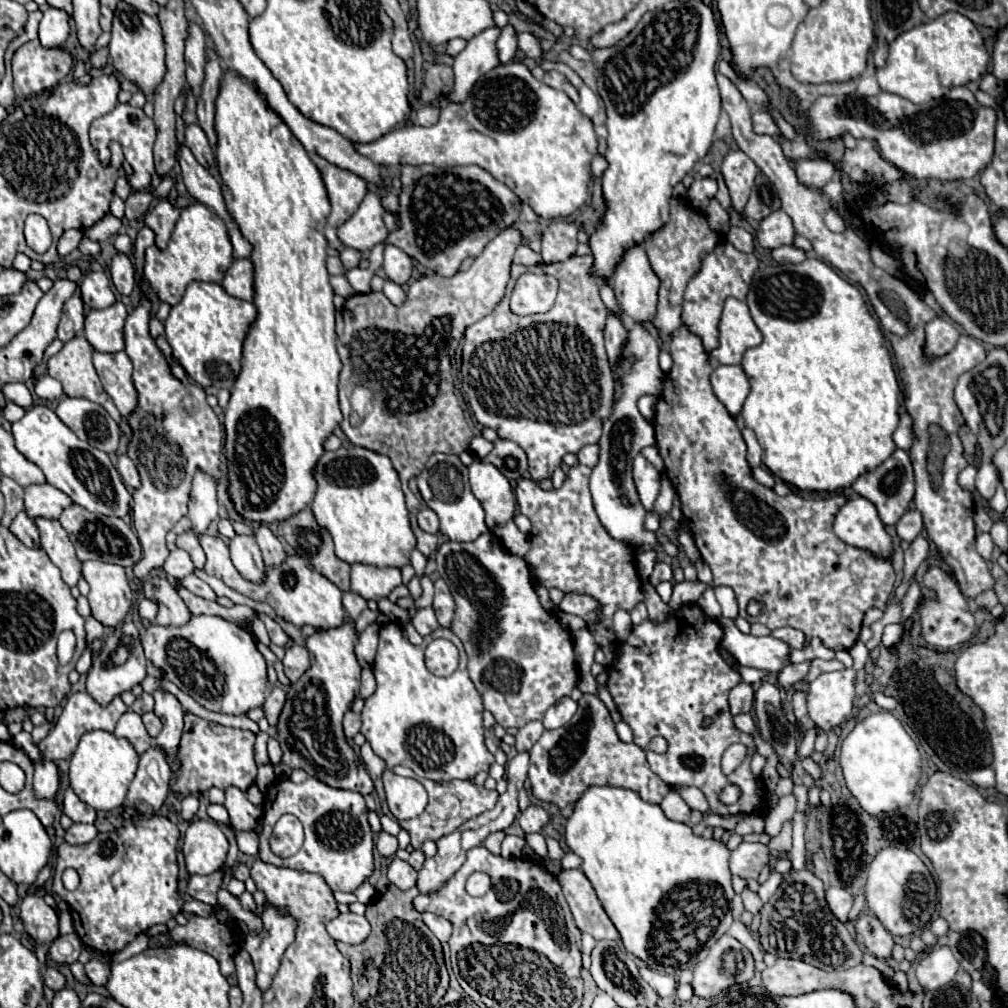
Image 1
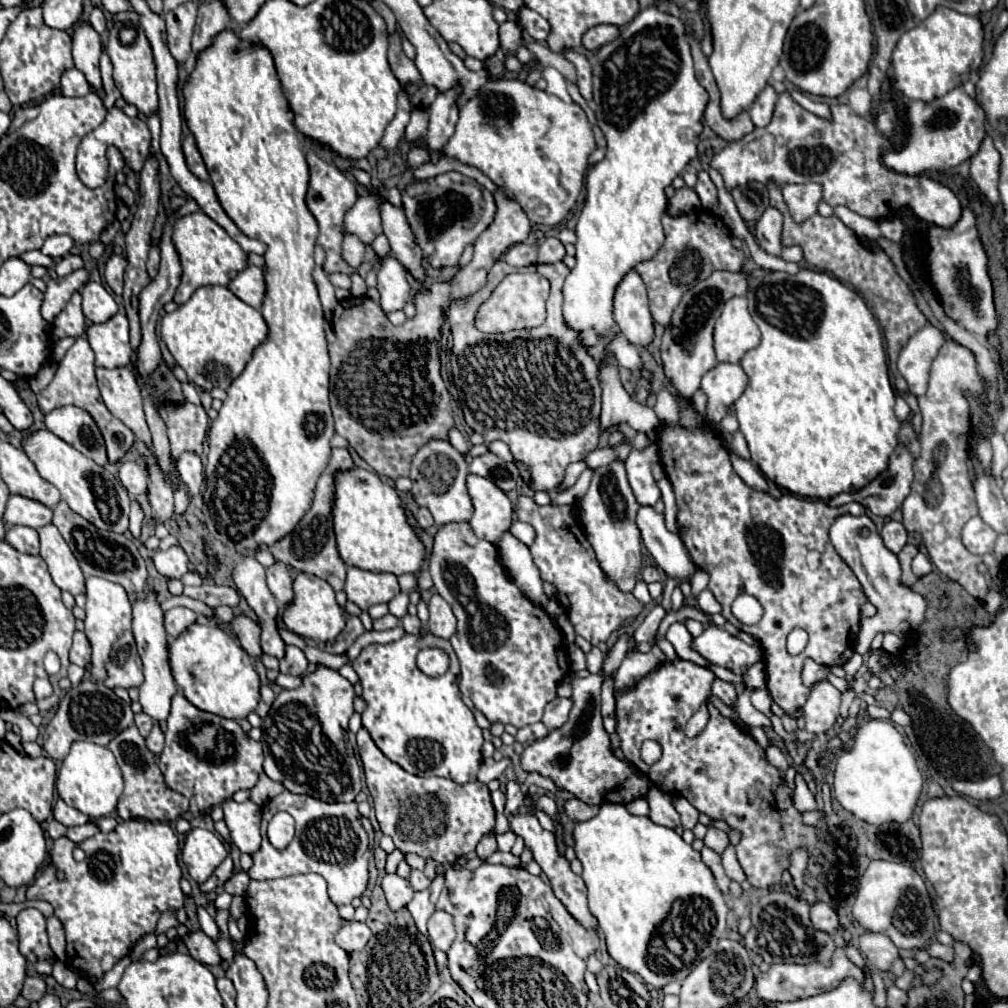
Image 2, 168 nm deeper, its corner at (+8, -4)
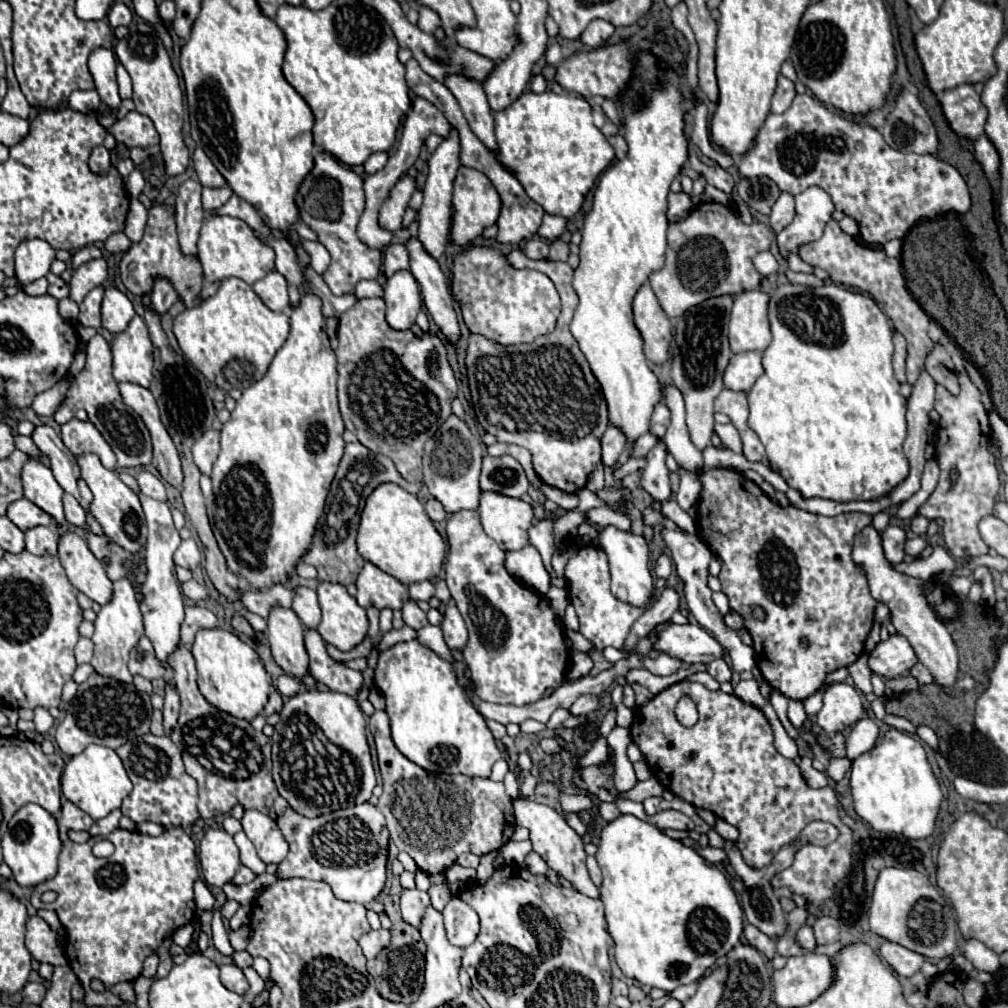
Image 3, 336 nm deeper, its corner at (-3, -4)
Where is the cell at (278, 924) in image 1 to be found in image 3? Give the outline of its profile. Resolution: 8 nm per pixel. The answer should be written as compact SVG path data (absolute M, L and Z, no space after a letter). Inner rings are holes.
M202 880L194 882L194 900L196 900L196 906L202 908L202 910L212 910L214 908L214 896L210 894L208 886Z

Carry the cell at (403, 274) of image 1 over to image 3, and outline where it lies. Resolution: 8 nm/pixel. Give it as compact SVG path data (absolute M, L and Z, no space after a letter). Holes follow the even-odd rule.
M400 270L386 282L386 322L392 330L410 330L418 312L422 310L422 298L416 278Z

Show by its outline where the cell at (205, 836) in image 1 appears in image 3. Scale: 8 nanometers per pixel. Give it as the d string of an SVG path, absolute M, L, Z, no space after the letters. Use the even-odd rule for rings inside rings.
M208 830L200 842L200 866L204 880L212 886L232 882L238 872L238 846L226 830Z

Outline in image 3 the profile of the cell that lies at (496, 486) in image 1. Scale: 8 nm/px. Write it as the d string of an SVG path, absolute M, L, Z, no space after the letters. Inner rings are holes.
M496 492L480 496L478 514L490 538L502 544L502 550L520 550L528 546L528 528L532 526L532 506L518 498L508 498Z

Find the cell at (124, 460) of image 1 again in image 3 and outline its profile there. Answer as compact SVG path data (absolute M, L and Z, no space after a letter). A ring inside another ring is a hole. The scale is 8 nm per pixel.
M142 470L142 472L138 474L136 482L138 482L142 494L146 494L146 496L150 496L150 498L154 498L154 500L162 500L162 502L166 500L166 488L164 488L164 484L160 482L160 478L156 478L152 472Z

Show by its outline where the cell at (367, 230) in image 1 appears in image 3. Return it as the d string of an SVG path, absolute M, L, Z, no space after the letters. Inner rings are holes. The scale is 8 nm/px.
M404 174L396 186L390 190L386 202L382 204L382 210L380 210L380 224L382 228L394 232L400 228L400 222L402 222L402 216L404 216L404 210L408 208L408 202L410 202L410 196L414 194L416 190L416 178Z

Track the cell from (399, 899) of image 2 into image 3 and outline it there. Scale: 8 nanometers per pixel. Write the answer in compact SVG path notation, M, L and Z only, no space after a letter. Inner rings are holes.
M404 890L400 896L400 908L402 908L402 918L418 928L422 922L422 914L426 912L426 906L430 906L430 896L428 892L420 892L420 890Z

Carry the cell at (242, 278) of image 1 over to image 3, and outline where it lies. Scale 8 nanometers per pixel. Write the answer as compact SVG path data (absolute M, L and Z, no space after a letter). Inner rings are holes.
M276 270L258 280L252 288L270 310L282 312L288 306L288 284L286 278L282 278L282 274Z

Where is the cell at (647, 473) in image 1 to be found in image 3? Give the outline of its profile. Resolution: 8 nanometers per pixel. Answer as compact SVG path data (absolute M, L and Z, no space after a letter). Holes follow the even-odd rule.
M660 442L654 450L650 450L648 466L644 468L642 474L642 488L658 502L666 502L672 494L670 490L670 480L668 480L668 468L664 464L666 460L666 444Z

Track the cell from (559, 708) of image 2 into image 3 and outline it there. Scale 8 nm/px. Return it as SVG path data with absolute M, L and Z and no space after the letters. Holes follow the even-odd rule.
M584 694L584 696L580 696L574 704L572 704L572 708L570 708L570 712L572 714L590 714L590 712L596 712L596 710L600 710L600 698L598 696L594 696L594 694Z

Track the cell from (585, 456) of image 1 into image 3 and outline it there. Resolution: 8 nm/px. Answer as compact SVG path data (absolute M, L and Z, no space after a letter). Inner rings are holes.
M644 434L644 436L640 436L638 438L638 442L634 444L634 448L632 448L632 456L646 456L656 444L660 442L660 438L656 438L654 434Z

